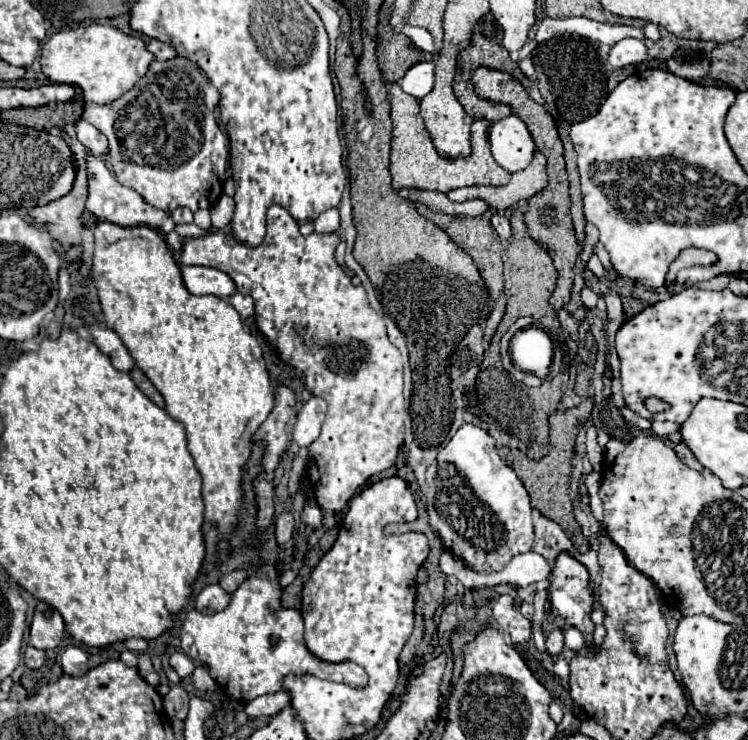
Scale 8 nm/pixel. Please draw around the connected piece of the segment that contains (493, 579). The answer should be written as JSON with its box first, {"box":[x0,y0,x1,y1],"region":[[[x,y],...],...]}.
{"box":[465,550,551,588],"region":[[[529,550],[523,554],[517,554],[499,574],[475,574],[471,570],[467,570],[469,576],[465,576],[465,580],[469,582],[471,578],[479,580],[479,588],[481,586],[497,586],[497,584],[513,584],[513,586],[529,586],[541,580],[547,580],[551,576],[551,568],[547,564],[545,558],[541,558],[541,554]]]}

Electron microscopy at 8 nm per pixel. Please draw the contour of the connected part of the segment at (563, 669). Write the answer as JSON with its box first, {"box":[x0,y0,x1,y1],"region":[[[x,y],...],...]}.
{"box":[553,657,570,683],"region":[[[559,657],[554,663],[553,673],[563,682],[567,683],[570,677],[569,662],[566,659]]]}

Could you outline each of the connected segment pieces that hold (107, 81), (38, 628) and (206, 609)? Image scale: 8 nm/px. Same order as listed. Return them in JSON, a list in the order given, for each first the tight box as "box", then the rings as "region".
[{"box":[41,24,155,104],"region":[[[89,24],[89,26],[79,26],[71,30],[61,30],[49,38],[49,42],[43,44],[43,54],[41,54],[41,68],[43,74],[57,84],[71,84],[83,90],[83,98],[87,104],[109,104],[123,96],[127,90],[131,90],[145,74],[149,64],[155,60],[149,50],[145,50],[147,42],[141,36],[131,36],[121,32],[119,28],[113,26],[103,26],[103,24]]]},{"box":[29,602,65,650],"region":[[[39,602],[35,608],[33,622],[31,622],[29,644],[41,650],[57,648],[63,640],[63,634],[65,634],[65,624],[63,624],[61,614],[53,610],[49,604]]]},{"box":[195,584,231,614],"region":[[[209,584],[195,598],[195,608],[203,614],[215,614],[223,610],[231,602],[231,594],[227,594],[219,584]]]}]

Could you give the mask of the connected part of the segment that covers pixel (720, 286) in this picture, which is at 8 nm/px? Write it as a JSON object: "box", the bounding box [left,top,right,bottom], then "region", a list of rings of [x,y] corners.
{"box":[701,276,731,290],"region":[[[717,276],[717,278],[711,278],[711,280],[703,282],[701,288],[703,290],[725,290],[727,284],[729,284],[729,280],[731,280],[731,276]]]}

